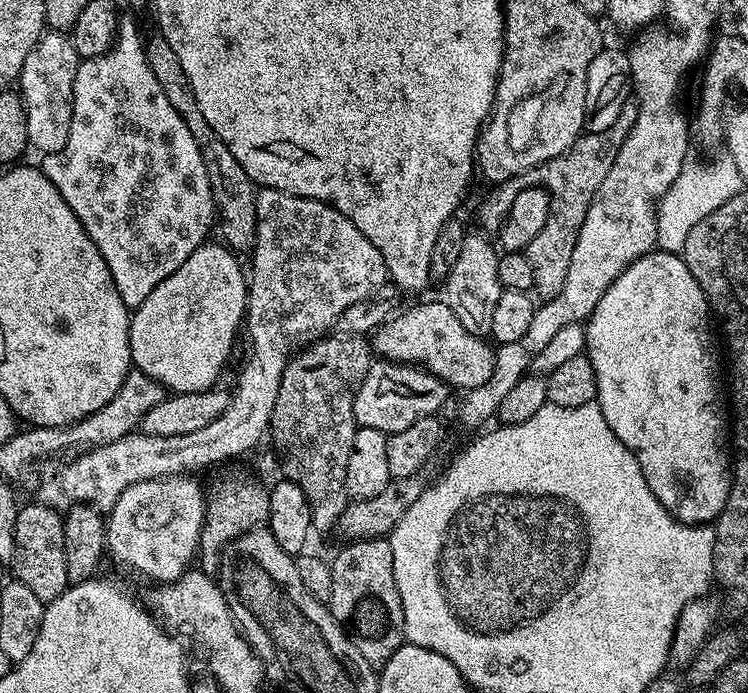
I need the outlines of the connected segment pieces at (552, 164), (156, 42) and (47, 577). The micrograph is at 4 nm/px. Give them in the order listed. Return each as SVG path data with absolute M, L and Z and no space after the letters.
M629 98L626 106L622 106L622 114L614 118L614 122L602 128L585 131L558 158L550 158L545 164L526 170L514 178L504 180L491 189L492 193L485 198L477 210L476 216L485 233L499 233L504 225L506 214L510 214L510 205L514 198L527 188L544 188L550 198L550 218L546 218L546 226L538 233L538 238L530 242L526 250L530 270L534 274L532 283L535 295L547 298L558 294L566 282L566 270L570 270L570 254L574 254L574 242L578 242L578 230L582 230L582 222L586 222L586 210L590 210L590 202L602 186L602 178L614 166L614 158L618 158L618 150L622 150L622 142L626 142L626 134L634 126L636 117L636 101Z
M153 34L144 40L144 53L154 78L158 78L158 86L166 90L166 98L178 114L182 114L182 122L186 122L190 134L194 134L194 142L198 142L198 150L202 154L202 162L206 166L206 178L210 178L210 190L214 198L214 206L218 217L219 239L237 254L251 254L256 250L256 194L258 185L238 166L238 158L230 154L226 142L210 130L210 122L202 118L202 110L198 110L198 98L194 98L194 90L190 90L186 73L182 70L182 62L178 62L178 54L170 47L170 42L159 34Z
M39 502L31 503L21 507L14 522L14 558L10 571L39 600L51 602L70 587L66 578L66 546L62 542L64 517L55 508Z

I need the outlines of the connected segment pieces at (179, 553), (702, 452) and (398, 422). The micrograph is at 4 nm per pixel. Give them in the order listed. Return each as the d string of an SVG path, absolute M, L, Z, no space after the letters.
M181 474L179 476L163 476L157 480L147 480L146 482L134 482L134 486L130 486L126 490L122 490L122 494L118 498L118 502L114 502L114 506L106 516L106 531L108 533L107 551L112 554L113 558L120 564L125 564L128 568L133 568L136 572L141 572L144 576L149 576L152 582L167 582L169 580L177 580L181 574L189 571L191 562L197 555L200 547L200 534L204 531L204 505L206 503L205 489L200 489L200 484L195 480L196 476L192 474Z
M653 250L642 258L635 260L618 278L614 278L612 285L602 294L598 306L594 306L591 316L586 321L584 342L588 361L594 366L596 375L595 403L600 405L602 418L610 425L610 430L618 434L618 438L638 458L638 466L642 466L642 474L646 478L646 486L662 502L662 506L675 520L682 524L711 525L720 515L723 508L728 506L728 494L732 491L732 476L730 475L730 452L720 445L720 435L724 432L724 412L720 409L720 388L716 385L716 364L712 355L716 352L716 344L712 341L712 328L708 325L710 316L708 297L704 295L702 286L690 274L690 266L686 266L683 255L663 250Z
M377 359L354 394L354 418L359 427L382 430L385 434L396 433L406 430L420 418L437 415L439 408L447 402L448 395L448 385L425 368Z

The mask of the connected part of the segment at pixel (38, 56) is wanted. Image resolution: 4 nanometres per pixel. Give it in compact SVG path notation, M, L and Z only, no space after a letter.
M55 30L45 31L30 54L26 54L18 81L18 95L24 102L29 145L33 149L36 147L40 154L62 150L62 146L66 146L66 138L70 138L77 63L78 57L71 39Z

